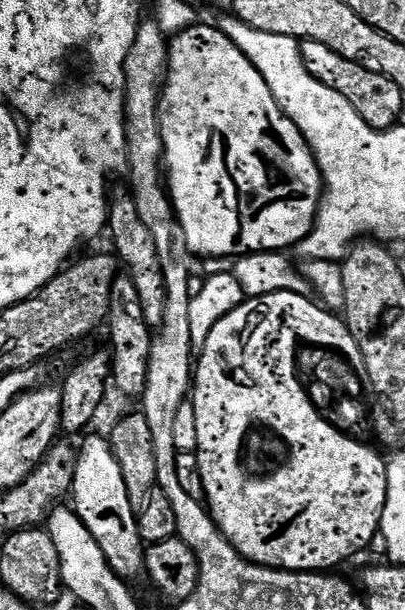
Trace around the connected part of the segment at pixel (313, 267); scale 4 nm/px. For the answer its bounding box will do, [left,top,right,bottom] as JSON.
[232,251,345,313]

